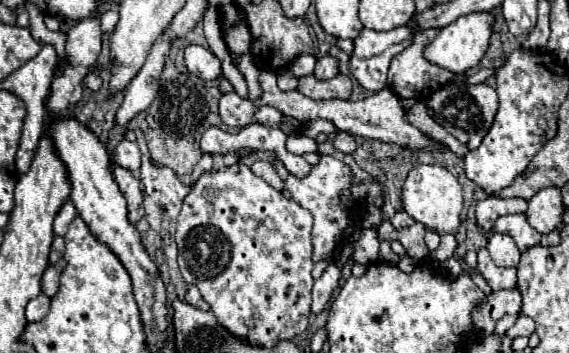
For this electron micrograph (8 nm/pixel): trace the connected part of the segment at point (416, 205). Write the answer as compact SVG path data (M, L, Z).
M415 166L403 184L403 210L417 222L425 224L427 230L435 230L439 236L457 234L459 214L463 210L463 190L457 178L441 166Z

